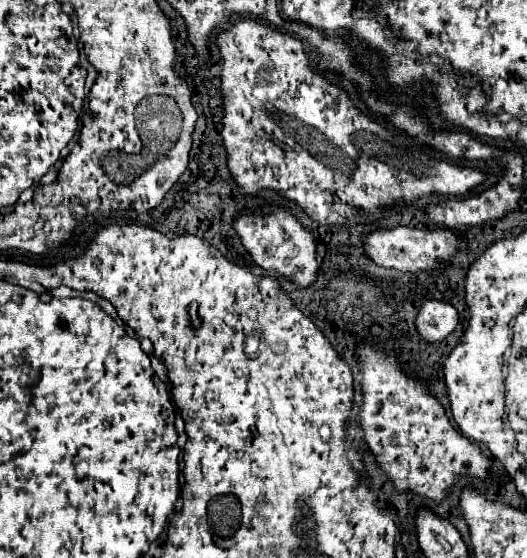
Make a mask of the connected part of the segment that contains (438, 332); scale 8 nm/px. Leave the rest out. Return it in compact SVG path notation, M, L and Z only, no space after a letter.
M430 300L420 308L416 318L418 334L428 342L442 342L458 324L458 312L452 304Z

